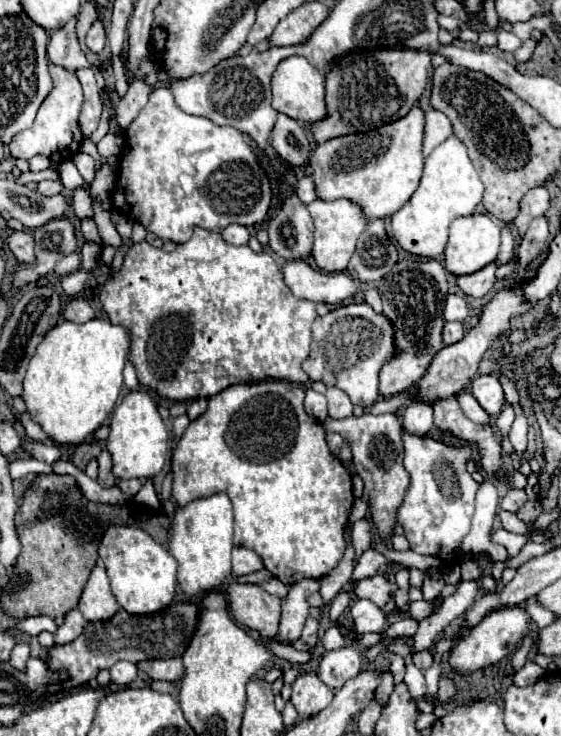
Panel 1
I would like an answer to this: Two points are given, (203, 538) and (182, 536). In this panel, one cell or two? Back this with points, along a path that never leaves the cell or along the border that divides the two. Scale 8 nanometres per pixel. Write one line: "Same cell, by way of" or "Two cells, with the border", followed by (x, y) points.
Same cell, by way of (192, 542)

